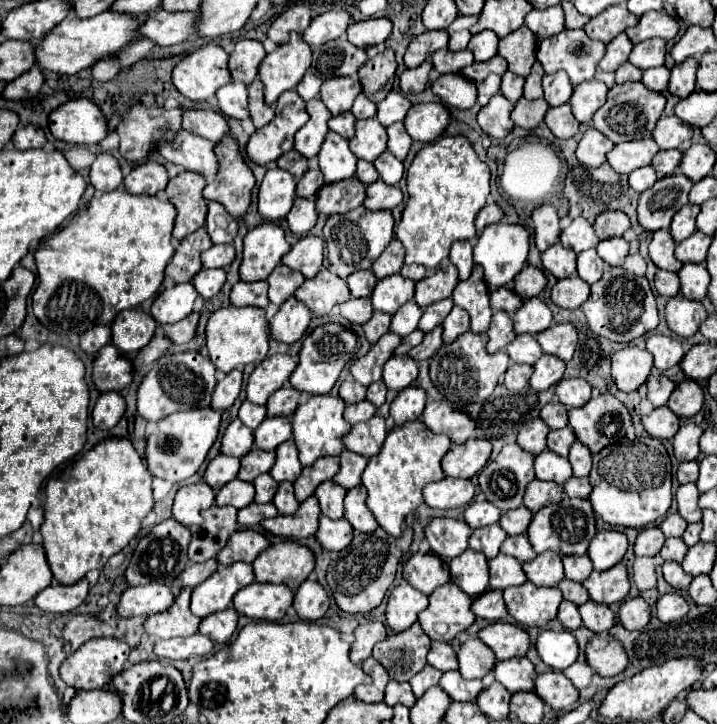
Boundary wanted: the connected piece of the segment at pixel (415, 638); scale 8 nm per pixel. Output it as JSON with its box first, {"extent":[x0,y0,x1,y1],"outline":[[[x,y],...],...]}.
{"extent":[373,622,429,682],"outline":[[[415,622],[405,632],[387,636],[383,642],[379,642],[373,648],[373,658],[387,668],[391,680],[409,682],[427,664],[425,656],[429,646],[429,636],[421,630],[419,622]]]}

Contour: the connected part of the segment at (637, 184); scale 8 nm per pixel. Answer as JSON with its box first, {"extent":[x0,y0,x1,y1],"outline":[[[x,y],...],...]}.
{"extent":[629,166,657,194],"outline":[[[651,166],[639,168],[639,170],[635,170],[635,172],[629,174],[629,184],[639,194],[645,192],[645,190],[649,190],[655,182],[657,182],[657,172]]]}

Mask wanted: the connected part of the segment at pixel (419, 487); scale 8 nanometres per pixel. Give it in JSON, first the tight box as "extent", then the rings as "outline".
{"extent":[363,420,451,538],"outline":[[[421,420],[389,430],[383,450],[369,460],[363,472],[363,486],[369,492],[367,506],[387,534],[399,538],[407,514],[413,514],[423,504],[423,488],[429,482],[445,478],[445,472],[441,470],[441,458],[447,454],[449,446],[451,440],[447,436],[431,434]]]}

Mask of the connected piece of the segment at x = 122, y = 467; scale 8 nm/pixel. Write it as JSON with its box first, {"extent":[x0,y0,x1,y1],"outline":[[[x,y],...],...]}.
{"extent":[39,438,153,584],"outline":[[[109,438],[99,442],[73,464],[63,468],[57,480],[55,476],[49,478],[45,496],[45,520],[39,532],[43,536],[43,548],[47,552],[47,562],[51,566],[53,578],[59,584],[75,584],[89,570],[101,570],[113,554],[121,552],[139,534],[143,518],[153,508],[151,474],[147,472],[147,466],[135,452],[133,444],[125,438]]]}

